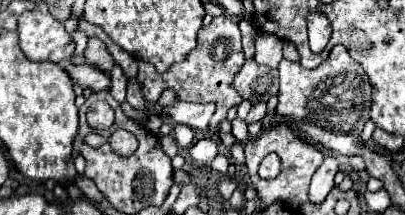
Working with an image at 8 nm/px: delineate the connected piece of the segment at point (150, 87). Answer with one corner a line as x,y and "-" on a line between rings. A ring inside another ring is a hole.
218,16
212,20
210,26
204,26
198,32
198,46
188,54
184,62
174,64
168,72
160,74
152,64
146,64
146,78
142,86
142,94
148,102
158,102
160,94
164,90
174,90
178,100
184,102
216,102
216,112
212,116
212,130
218,130
220,120
226,118
230,106
242,102
240,94
234,90
232,80
238,74
238,70
244,64
242,54
242,42
240,42
240,30
238,20
228,16

